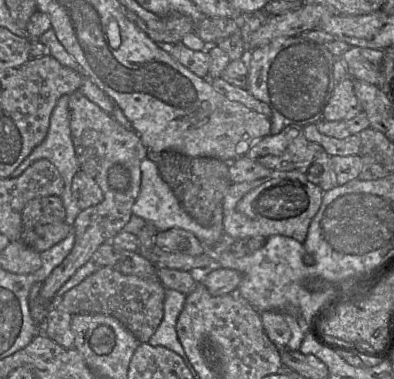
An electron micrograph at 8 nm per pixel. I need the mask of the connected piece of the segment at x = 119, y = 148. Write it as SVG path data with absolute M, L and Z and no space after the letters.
M80 90L69 96L71 137L80 169L96 181L104 198L99 204L80 211L72 225L75 242L71 252L43 282L40 297L51 303L51 308L54 297L66 281L91 260L100 245L110 242L129 222L133 215L132 207L140 192L140 165L149 153L135 131L126 129L111 114L84 96Z

